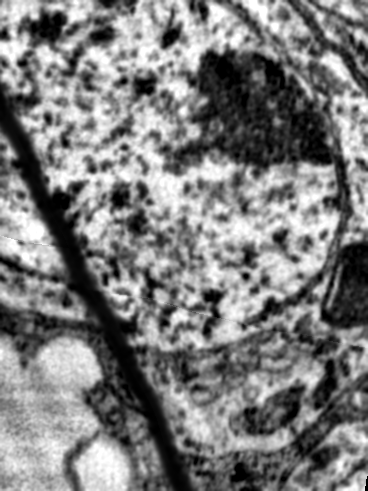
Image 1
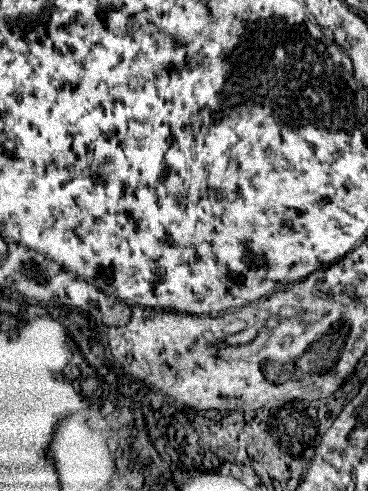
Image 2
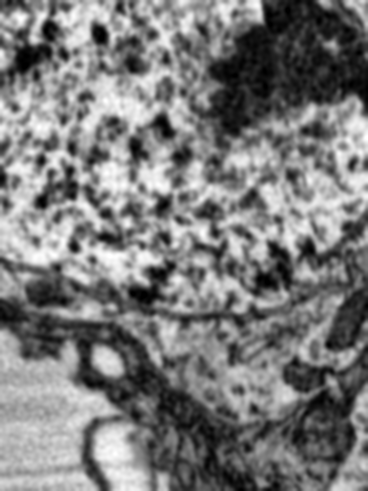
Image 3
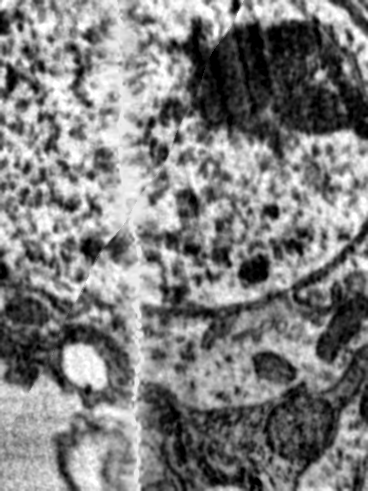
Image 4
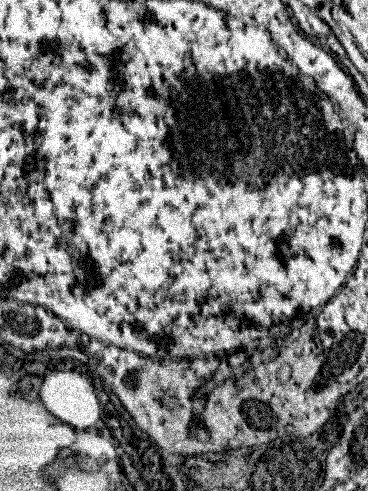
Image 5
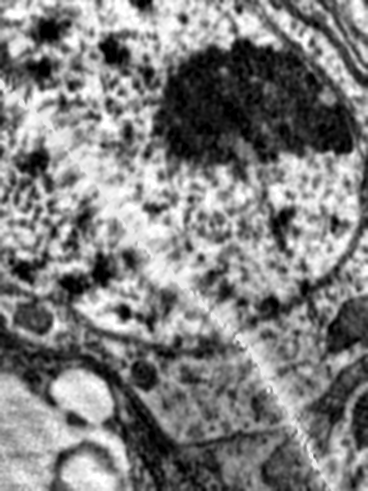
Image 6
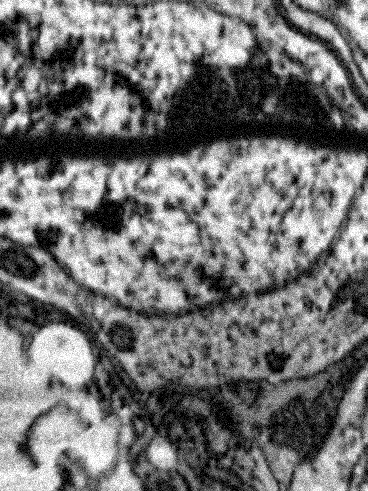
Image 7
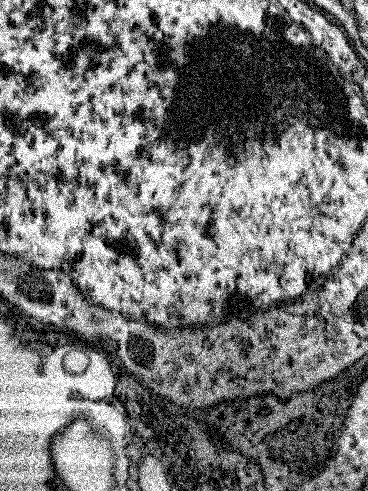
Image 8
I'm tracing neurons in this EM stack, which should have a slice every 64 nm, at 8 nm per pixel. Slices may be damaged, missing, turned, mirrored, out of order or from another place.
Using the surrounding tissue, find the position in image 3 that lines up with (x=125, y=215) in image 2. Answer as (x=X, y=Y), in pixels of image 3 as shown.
(x=138, y=231)

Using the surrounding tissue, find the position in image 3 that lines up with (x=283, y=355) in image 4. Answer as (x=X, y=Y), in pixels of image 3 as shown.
(x=307, y=361)

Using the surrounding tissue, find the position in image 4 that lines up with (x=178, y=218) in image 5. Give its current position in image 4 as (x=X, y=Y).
(x=193, y=171)

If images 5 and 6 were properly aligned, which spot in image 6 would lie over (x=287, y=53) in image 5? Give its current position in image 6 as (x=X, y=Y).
(x=283, y=32)

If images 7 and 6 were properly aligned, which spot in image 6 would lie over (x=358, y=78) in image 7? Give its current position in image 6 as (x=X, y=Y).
(x=353, y=59)

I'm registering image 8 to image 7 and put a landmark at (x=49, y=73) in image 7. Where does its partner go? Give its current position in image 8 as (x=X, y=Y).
(x=57, y=28)

